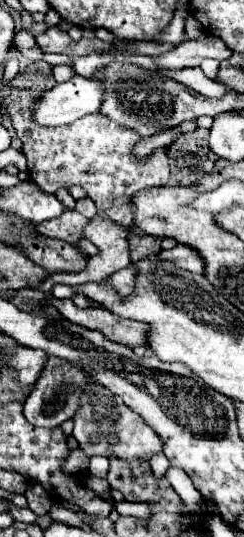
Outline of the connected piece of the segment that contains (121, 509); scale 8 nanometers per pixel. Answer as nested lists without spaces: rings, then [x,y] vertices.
[[[119,502],[115,510],[121,516],[135,516],[135,518],[141,518],[141,520],[149,520],[149,518],[143,518],[145,510],[149,510],[149,514],[151,514],[151,508],[149,508],[147,502]]]

